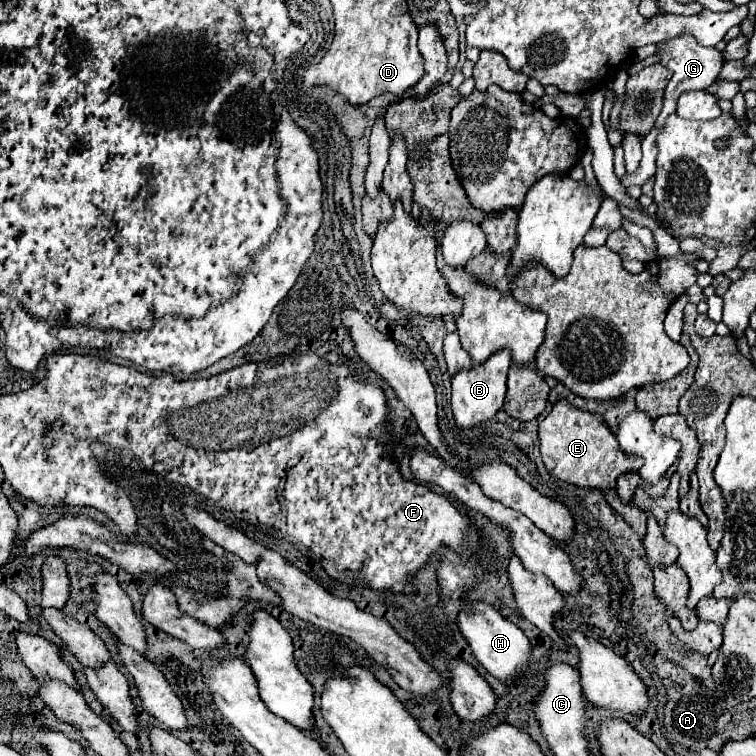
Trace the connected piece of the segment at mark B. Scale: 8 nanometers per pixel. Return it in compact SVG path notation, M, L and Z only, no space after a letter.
M499 351L499 353L493 353L493 357L489 357L483 365L477 365L469 371L459 371L451 379L451 387L453 387L451 409L453 409L457 427L473 429L477 423L485 423L497 415L505 399L505 379L507 379L509 365L511 365L509 351Z

